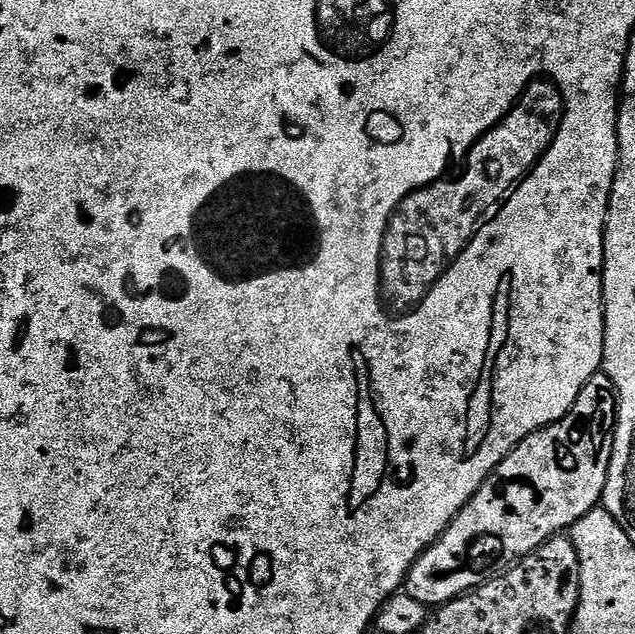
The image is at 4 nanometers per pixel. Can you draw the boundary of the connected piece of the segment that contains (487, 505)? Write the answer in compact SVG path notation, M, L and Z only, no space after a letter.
M598 373L587 381L573 410L558 423L527 436L502 463L475 497L453 518L451 525L415 561L405 579L404 594L415 597L427 609L444 607L453 599L474 591L491 577L496 577L525 556L537 551L548 539L568 532L582 517L602 502L607 473L613 456L613 431L617 427L617 390L611 377Z

